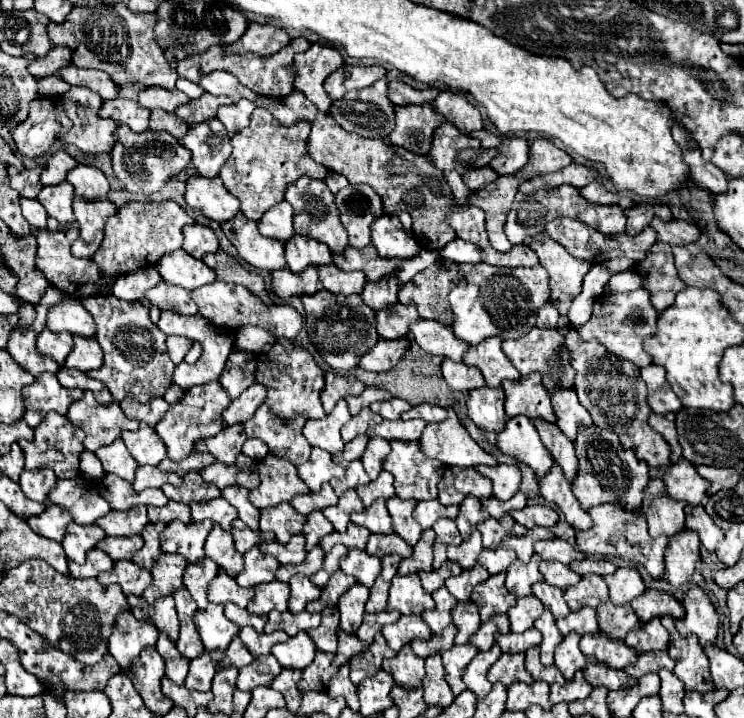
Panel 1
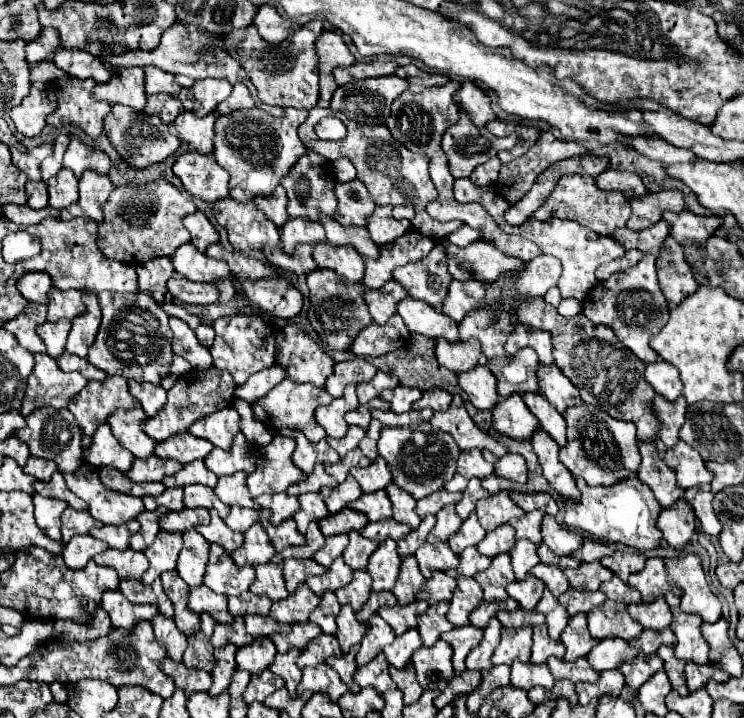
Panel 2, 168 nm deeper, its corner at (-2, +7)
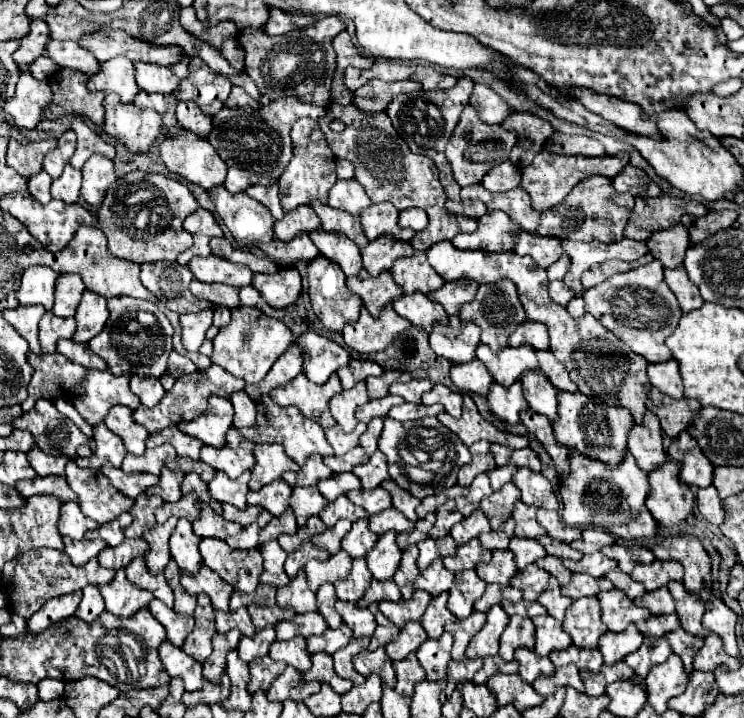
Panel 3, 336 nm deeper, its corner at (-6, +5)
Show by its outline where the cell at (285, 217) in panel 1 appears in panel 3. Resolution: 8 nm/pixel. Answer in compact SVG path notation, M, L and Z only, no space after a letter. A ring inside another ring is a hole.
M255 184L255 186L249 186L247 190L245 190L245 194L249 194L251 198L255 198L255 200L259 200L263 206L267 206L269 208L269 212L271 212L271 216L275 218L275 220L279 220L279 218L283 218L283 208L281 208L281 204L279 204L279 188L277 188L277 184L269 184L269 186L259 186L259 184Z

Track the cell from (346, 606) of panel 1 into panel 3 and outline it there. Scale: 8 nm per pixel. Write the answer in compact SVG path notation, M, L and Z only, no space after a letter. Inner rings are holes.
M355 558L351 572L343 580L335 582L337 598L345 602L357 602L367 590L369 582L371 582L371 572L367 570L365 558Z

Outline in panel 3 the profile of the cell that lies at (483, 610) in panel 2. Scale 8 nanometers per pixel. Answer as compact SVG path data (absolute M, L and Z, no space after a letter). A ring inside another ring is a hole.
M487 584L485 594L475 602L475 610L479 610L479 612L487 612L495 602L501 602L501 600L503 600L501 586L499 586L499 584Z

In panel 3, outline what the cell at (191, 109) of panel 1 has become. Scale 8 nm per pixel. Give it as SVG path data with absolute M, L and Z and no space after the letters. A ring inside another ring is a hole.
M193 56L189 62L189 76L181 80L175 96L179 100L195 102L205 114L213 116L223 108L231 86L229 78L213 72L201 58Z

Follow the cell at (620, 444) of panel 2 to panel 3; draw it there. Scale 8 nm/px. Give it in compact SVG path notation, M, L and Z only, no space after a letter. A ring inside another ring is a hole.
M559 392L557 394L557 414L559 418L553 422L555 438L569 446L569 450L579 450L591 458L599 458L607 466L619 466L627 448L627 434L633 426L631 412L623 406L607 406L599 398L585 396L581 392Z

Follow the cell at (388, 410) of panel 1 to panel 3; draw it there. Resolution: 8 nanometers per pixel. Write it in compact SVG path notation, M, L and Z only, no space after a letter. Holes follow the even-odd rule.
M411 380L409 384L397 382L395 386L397 386L397 388L395 388L393 394L403 396L407 402L421 402L421 394L433 388L433 384L427 382L427 380Z

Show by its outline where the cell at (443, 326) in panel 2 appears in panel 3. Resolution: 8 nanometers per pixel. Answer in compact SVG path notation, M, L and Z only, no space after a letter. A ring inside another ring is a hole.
M421 292L403 294L401 298L395 298L393 300L393 310L399 316L407 318L411 324L423 326L425 330L429 330L429 326L433 326L435 320L449 322L449 316L445 314L443 306L439 306L437 302L431 302L431 298L427 298Z

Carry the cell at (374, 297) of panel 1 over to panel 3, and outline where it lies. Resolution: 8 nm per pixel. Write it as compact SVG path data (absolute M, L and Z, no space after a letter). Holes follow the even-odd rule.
M383 234L377 240L369 242L365 248L361 248L363 266L369 274L381 274L383 270L389 270L391 264L401 256L411 256L415 250L411 250L411 244L405 240L397 240L393 234Z

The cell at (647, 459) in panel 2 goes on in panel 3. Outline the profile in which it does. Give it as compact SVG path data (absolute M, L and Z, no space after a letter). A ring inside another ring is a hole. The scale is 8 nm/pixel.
M645 412L643 424L635 424L629 432L627 442L629 452L635 456L641 470L651 472L655 466L665 462L665 450L663 450L663 436L659 420L653 412Z

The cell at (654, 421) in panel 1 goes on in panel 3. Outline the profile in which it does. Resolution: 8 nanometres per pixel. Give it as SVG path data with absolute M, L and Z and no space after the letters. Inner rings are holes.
M651 388L651 392L647 394L645 404L651 412L657 414L661 428L669 438L675 438L679 432L683 432L689 426L691 418L701 410L701 404L695 400L673 400L655 388Z

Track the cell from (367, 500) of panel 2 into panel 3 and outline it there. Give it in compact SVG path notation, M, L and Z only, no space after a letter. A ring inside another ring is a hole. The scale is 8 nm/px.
M381 486L371 488L371 490L351 490L351 492L347 492L347 498L353 504L365 508L369 516L379 514L379 512L391 508L391 496Z

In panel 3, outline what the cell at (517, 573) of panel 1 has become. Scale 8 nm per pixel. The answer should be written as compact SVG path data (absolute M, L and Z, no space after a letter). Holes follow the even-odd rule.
M515 536L515 538L511 538L509 550L515 554L515 562L517 562L519 570L525 570L529 564L533 564L539 558L547 556L543 546L533 538L517 538Z

